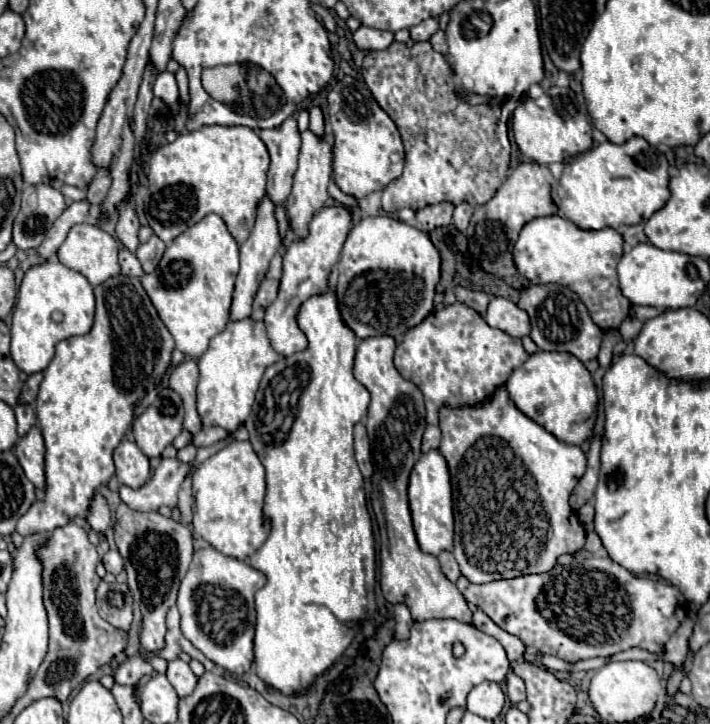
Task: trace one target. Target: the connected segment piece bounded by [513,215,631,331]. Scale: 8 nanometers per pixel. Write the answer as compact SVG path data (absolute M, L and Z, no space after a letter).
M559 215L537 217L529 221L515 243L513 259L519 275L527 277L535 285L559 283L575 291L585 307L589 309L593 321L603 329L619 327L629 315L629 299L623 297L617 281L617 263L623 255L623 237L615 229L585 231L575 227L569 219Z

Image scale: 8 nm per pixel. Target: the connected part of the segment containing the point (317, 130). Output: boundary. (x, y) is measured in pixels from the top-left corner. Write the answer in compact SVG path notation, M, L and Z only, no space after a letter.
M314 106L309 109L309 129L316 134L319 139L325 139L326 131L323 113L321 113L321 109L318 106Z

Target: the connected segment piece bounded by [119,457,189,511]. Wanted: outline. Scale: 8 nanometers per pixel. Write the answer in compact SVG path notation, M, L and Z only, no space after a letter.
M161 459L149 483L139 489L121 487L121 501L137 511L157 511L161 505L177 507L177 493L189 473L189 465L175 459Z

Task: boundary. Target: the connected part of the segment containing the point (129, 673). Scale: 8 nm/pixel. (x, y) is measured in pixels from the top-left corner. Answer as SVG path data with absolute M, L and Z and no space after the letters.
M131 655L127 657L117 669L115 669L115 683L121 685L135 685L139 683L143 677L147 677L147 673L153 673L151 665L145 663L139 655Z

